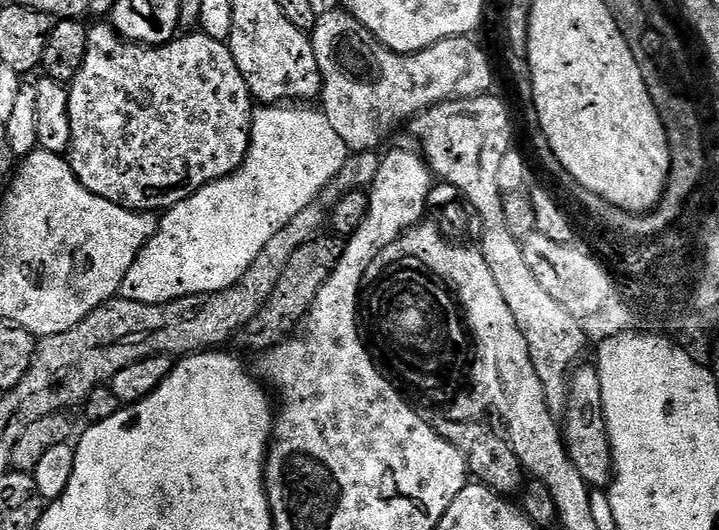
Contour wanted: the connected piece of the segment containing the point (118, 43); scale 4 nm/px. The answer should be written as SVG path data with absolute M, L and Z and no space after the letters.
M111 23L91 25L88 28L88 49L86 58L73 78L68 88L68 121L70 122L70 163L72 173L78 182L90 194L98 198L106 198L112 204L128 208L132 212L159 213L161 210L173 208L178 202L190 198L199 188L204 188L214 180L221 180L224 176L231 176L248 157L248 145L252 134L252 118L254 115L254 101L249 93L244 75L232 57L232 51L227 43L215 40L207 34L200 36L184 36L171 40L168 44L144 47L139 44L125 42L116 35L116 29Z

